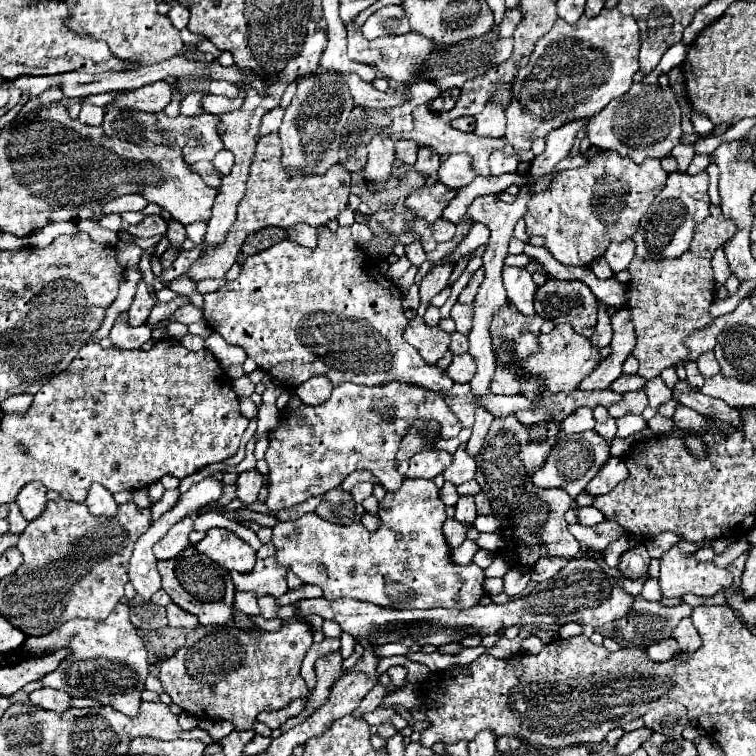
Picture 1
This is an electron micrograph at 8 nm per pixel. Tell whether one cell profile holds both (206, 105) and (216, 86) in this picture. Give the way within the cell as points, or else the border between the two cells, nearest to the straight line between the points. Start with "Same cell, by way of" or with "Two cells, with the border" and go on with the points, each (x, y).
Two cells, with the border (208, 94), (237, 98), (238, 94), (240, 93), (241, 87)

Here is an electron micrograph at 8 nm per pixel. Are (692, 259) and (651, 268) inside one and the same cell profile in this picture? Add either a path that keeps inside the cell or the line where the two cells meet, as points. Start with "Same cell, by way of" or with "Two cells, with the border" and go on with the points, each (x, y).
Same cell, by way of (671, 268)

